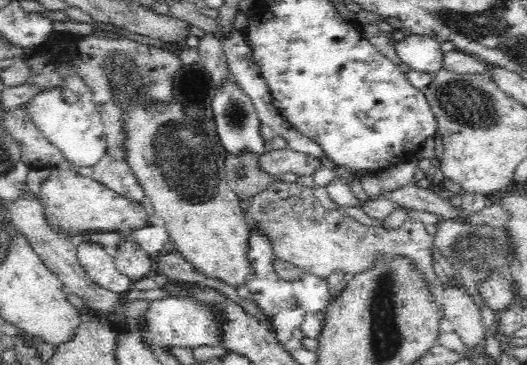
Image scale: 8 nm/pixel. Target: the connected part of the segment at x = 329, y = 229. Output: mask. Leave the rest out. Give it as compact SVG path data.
M273 182L265 190L257 191L249 196L247 200L242 200L243 204L247 204L243 208L243 219L247 226L256 228L264 238L268 238L270 247L274 255L279 260L287 261L298 268L305 277L321 276L327 278L335 272L335 270L343 270L348 277L355 276L357 272L363 272L365 268L369 268L370 262L379 253L403 253L407 257L411 257L415 261L415 267L424 272L432 289L436 286L433 282L437 278L437 274L433 271L432 260L430 257L430 246L433 245L434 235L427 233L423 225L417 223L410 224L409 221L400 228L391 228L387 230L383 226L364 226L343 214L342 211L329 210L325 208L313 194L314 188L309 186L299 186L295 182Z

